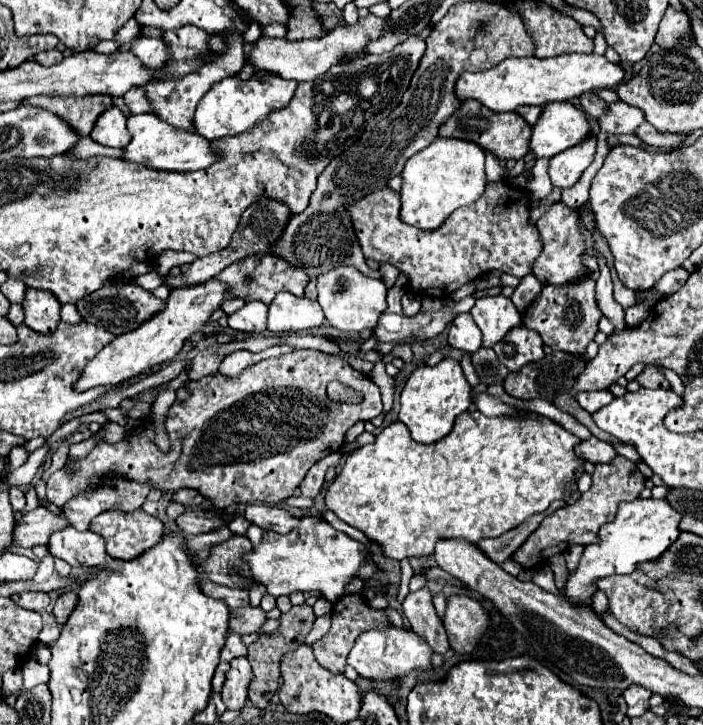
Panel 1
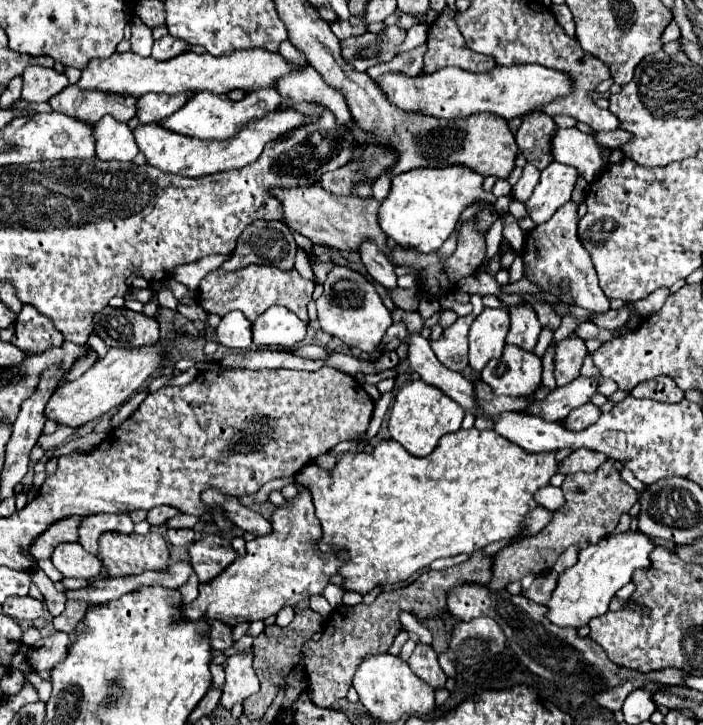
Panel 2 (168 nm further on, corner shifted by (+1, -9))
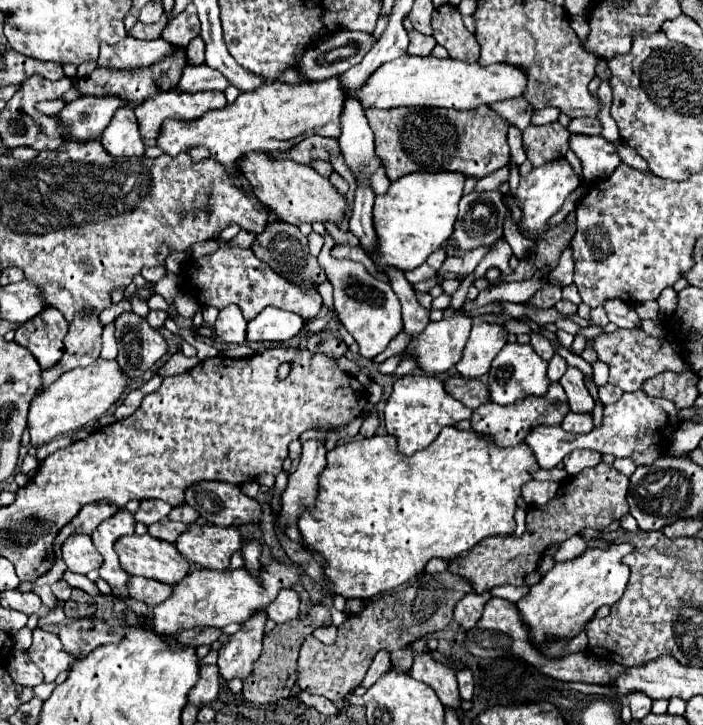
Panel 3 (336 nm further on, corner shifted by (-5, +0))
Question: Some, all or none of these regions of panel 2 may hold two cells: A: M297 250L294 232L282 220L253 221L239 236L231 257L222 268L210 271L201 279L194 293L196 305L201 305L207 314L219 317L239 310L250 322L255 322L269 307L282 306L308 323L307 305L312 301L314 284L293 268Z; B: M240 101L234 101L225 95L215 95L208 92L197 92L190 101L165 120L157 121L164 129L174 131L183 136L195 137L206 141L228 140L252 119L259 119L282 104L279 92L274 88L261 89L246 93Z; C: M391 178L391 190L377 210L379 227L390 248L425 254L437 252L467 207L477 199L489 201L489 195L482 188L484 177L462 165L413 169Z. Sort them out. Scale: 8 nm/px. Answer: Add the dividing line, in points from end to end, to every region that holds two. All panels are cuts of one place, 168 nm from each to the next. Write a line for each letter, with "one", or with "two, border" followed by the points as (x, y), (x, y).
A: two, border (222, 268), (234, 270), (249, 263), (256, 263), (272, 265), (283, 270), (293, 269)
B: one
C: one

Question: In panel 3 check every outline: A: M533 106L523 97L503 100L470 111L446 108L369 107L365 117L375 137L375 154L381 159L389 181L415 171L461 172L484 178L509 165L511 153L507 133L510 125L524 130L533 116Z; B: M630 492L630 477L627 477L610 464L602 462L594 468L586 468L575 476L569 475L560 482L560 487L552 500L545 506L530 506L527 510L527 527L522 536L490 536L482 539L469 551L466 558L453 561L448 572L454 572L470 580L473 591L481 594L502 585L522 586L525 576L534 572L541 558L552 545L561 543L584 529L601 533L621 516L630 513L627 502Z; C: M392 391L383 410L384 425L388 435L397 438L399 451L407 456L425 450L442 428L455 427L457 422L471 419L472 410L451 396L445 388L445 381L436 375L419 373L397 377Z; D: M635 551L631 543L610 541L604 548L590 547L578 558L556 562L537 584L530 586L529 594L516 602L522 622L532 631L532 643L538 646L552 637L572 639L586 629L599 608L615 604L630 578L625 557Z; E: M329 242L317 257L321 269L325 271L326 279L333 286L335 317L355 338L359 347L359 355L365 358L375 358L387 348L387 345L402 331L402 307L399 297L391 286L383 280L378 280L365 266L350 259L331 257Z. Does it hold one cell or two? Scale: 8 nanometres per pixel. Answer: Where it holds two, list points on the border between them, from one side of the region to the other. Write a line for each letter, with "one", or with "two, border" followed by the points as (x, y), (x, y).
A: two, border (489, 106), (500, 114), (510, 124)
B: one
C: one
D: one
E: one

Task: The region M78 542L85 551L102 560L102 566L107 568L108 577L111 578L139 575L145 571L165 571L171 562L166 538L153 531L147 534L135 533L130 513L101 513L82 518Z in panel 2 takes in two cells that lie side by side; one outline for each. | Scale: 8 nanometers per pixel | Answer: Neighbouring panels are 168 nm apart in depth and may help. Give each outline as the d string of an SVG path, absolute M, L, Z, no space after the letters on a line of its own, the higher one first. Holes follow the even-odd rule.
M130 513L89 515L82 518L78 530L78 542L85 551L100 556L99 539L107 532L130 535L134 532L134 523Z
M153 531L147 534L133 532L130 535L107 532L99 539L99 546L99 558L111 578L139 575L145 571L165 571L171 562L166 538Z

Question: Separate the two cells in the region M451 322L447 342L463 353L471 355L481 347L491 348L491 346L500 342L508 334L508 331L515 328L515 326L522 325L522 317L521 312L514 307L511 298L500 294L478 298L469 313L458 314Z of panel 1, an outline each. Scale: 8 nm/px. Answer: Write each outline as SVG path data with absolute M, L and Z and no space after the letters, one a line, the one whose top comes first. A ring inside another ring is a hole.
M502 294L478 298L469 314L482 332L485 348L491 348L512 328L522 325L521 312L514 307L511 298Z
M469 313L456 315L451 321L447 342L469 355L483 347L483 335Z

